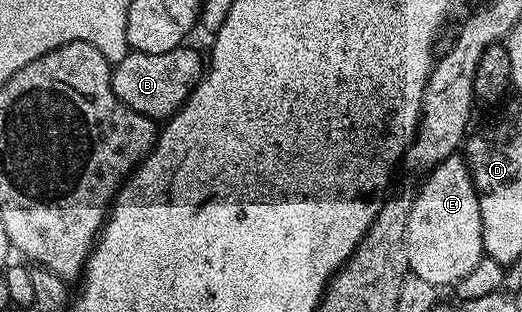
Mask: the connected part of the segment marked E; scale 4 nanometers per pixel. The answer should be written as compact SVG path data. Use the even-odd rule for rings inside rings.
M454 155L443 159L434 169L428 170L421 190L416 190L413 206L407 215L407 259L409 271L419 275L422 279L436 287L456 286L473 268L481 262L485 248L483 247L483 233L479 219L479 199L473 186L473 177L469 174L469 167L464 156Z

